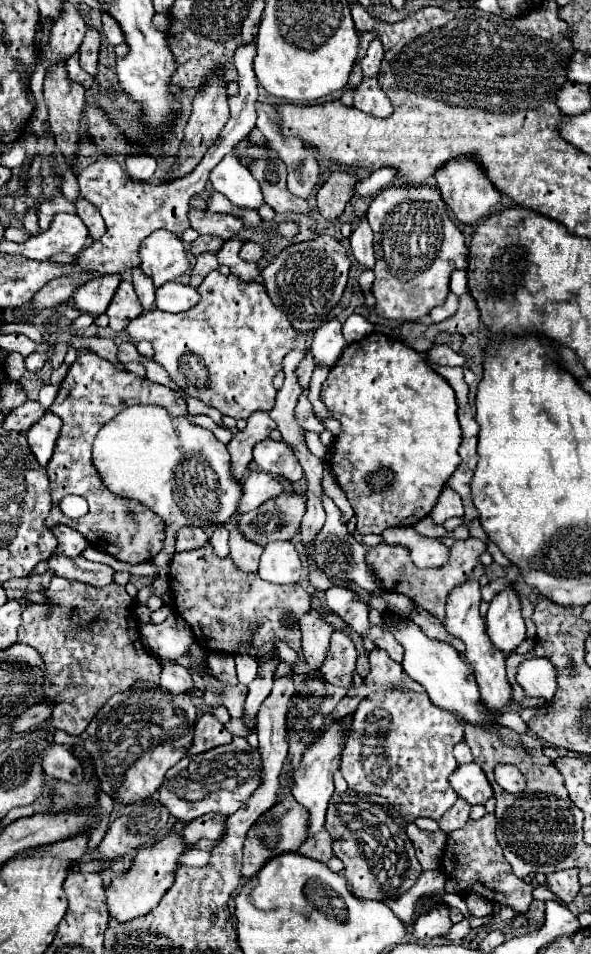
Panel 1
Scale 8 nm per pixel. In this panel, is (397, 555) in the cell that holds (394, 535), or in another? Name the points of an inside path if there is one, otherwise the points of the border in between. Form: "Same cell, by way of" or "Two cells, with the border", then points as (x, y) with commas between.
Two cells, with the border (383, 543), (388, 545), (400, 544), (407, 547), (411, 554), (411, 559), (418, 569), (441, 568), (445, 566), (449, 560), (449, 549)

